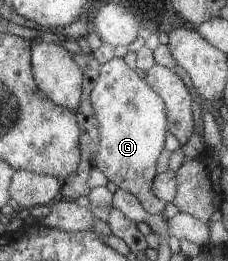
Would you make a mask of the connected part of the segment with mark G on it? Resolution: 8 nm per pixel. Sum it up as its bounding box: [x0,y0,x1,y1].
[90,57,169,214]

